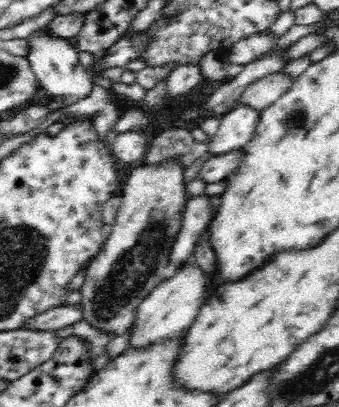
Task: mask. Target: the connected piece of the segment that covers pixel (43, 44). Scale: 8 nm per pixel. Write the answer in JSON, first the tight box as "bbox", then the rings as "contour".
{"bbox":[27,29,94,102],"contour":[[[40,29],[29,37],[29,45],[31,45],[31,52],[27,54],[27,58],[33,72],[37,75],[40,88],[50,95],[59,96],[63,100],[73,100],[73,102],[89,96],[94,82],[86,72],[86,68],[79,63],[78,50],[70,39],[51,38],[46,36],[44,29]]]}

